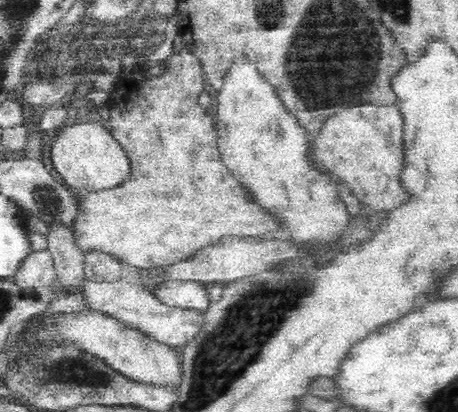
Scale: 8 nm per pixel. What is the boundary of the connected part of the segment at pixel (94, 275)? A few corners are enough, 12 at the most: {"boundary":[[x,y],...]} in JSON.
{"boundary":[[87,252],[83,268],[90,282],[122,278],[122,263],[105,252]]}

